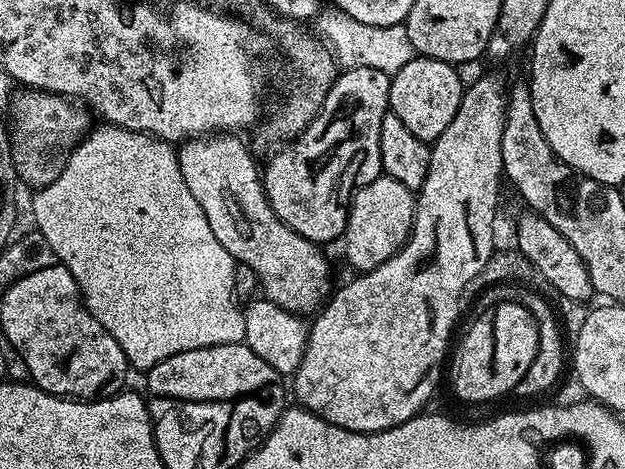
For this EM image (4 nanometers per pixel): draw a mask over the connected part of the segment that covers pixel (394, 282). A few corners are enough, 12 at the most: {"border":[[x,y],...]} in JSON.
{"border":[[507,83],[465,87],[403,246],[333,291],[297,405],[423,413],[496,249]]}

